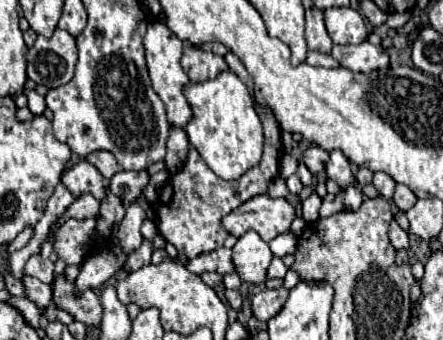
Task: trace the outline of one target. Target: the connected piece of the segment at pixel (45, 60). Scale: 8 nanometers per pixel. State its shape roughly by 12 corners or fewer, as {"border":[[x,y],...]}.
{"border":[[55,29],[27,51],[27,77],[55,89],[71,81],[75,37]]}

